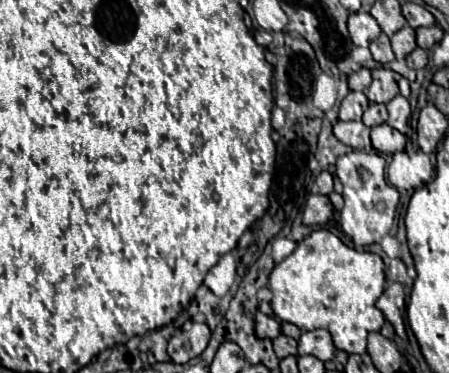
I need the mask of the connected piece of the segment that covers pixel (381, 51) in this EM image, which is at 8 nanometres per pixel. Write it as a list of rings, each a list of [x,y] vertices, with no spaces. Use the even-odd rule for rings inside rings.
[[[380,34],[372,44],[370,44],[370,52],[372,52],[372,58],[380,64],[388,64],[394,60],[394,52],[390,48],[390,40],[386,34]]]

